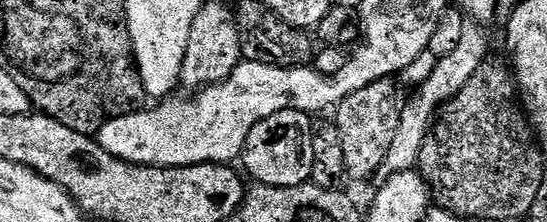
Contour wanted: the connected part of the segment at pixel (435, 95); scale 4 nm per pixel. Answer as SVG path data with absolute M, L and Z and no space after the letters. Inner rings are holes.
M469 23L466 27L463 38L460 38L459 45L452 51L445 53L439 59L433 74L419 87L417 92L420 93L418 93L407 105L405 103L401 107L401 122L400 126L398 126L396 130L396 138L392 140L392 147L389 150L388 158L384 160L384 163L378 171L379 177L382 176L381 179L387 180L395 174L411 171L417 167L417 160L421 146L429 135L437 112L445 102L456 96L458 92L464 88L464 84L468 82L472 74L474 74L479 66L485 61L486 56L484 56L484 54L488 50L488 40L483 31L485 31L485 29L479 23Z

